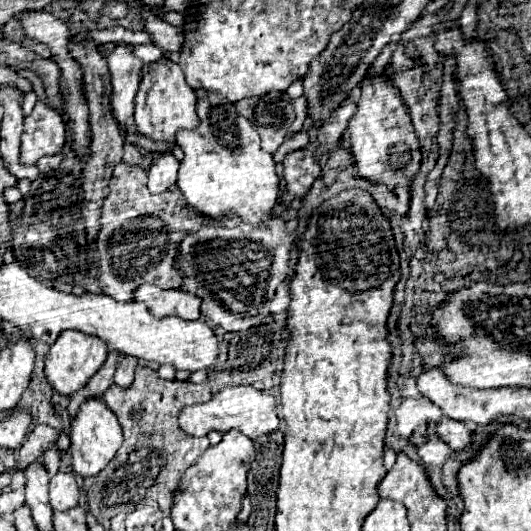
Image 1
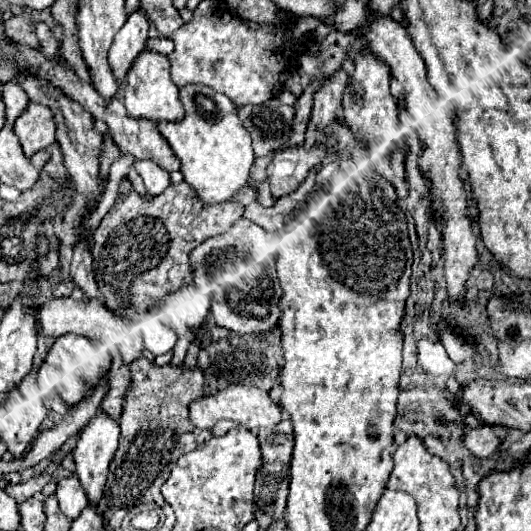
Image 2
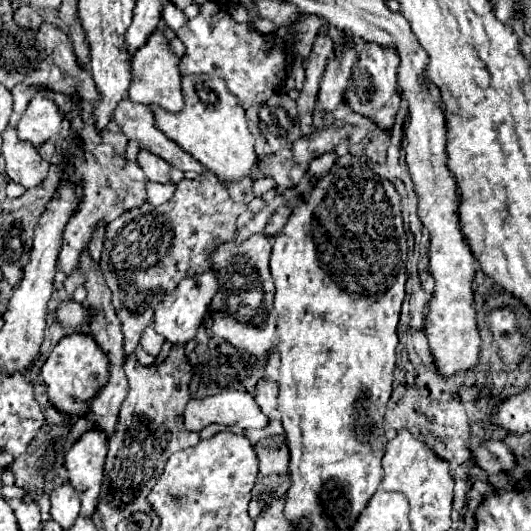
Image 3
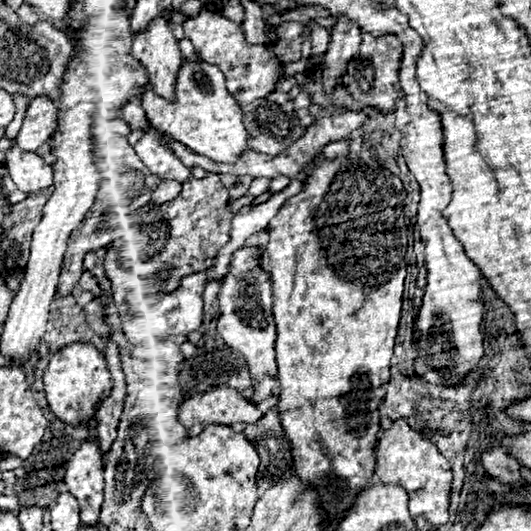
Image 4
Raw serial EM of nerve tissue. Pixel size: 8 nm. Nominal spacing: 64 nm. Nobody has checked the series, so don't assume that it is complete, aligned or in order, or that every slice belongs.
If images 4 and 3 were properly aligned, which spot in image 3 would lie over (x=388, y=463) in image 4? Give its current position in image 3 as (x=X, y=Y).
(x=388, y=467)

